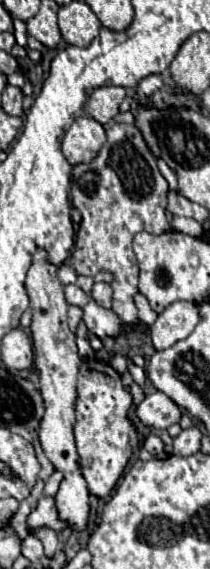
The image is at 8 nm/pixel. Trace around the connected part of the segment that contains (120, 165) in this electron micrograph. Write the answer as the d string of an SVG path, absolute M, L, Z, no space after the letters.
M112 124L112 128L106 132L108 140L98 152L98 156L90 164L76 164L72 170L72 204L82 214L82 224L74 240L72 254L68 258L68 266L76 274L84 276L96 276L98 270L110 272L114 278L110 282L112 286L112 310L124 320L124 324L138 324L136 306L132 304L132 296L138 292L138 268L136 268L136 256L132 250L132 238L146 230L152 234L164 234L170 230L170 222L166 218L166 206L168 206L168 182L160 174L156 166L156 158L148 150L144 138L140 136L140 130L134 124Z

